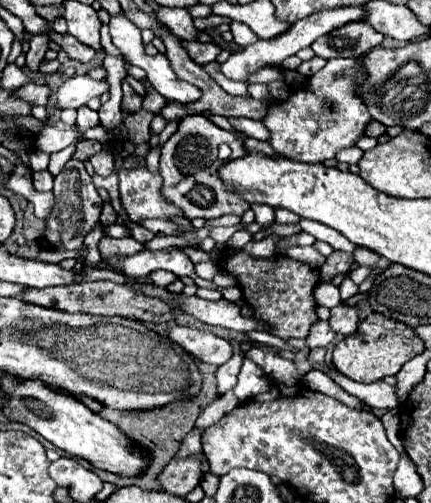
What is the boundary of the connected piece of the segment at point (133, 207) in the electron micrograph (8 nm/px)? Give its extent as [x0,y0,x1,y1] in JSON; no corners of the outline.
[115,158,183,222]

